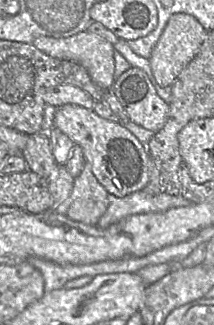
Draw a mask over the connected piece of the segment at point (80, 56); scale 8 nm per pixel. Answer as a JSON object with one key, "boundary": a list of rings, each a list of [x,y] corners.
{"boundary":[[[88,30],[66,38],[38,37],[32,43],[46,55],[79,63],[100,88],[110,90],[114,78],[114,46]]]}

